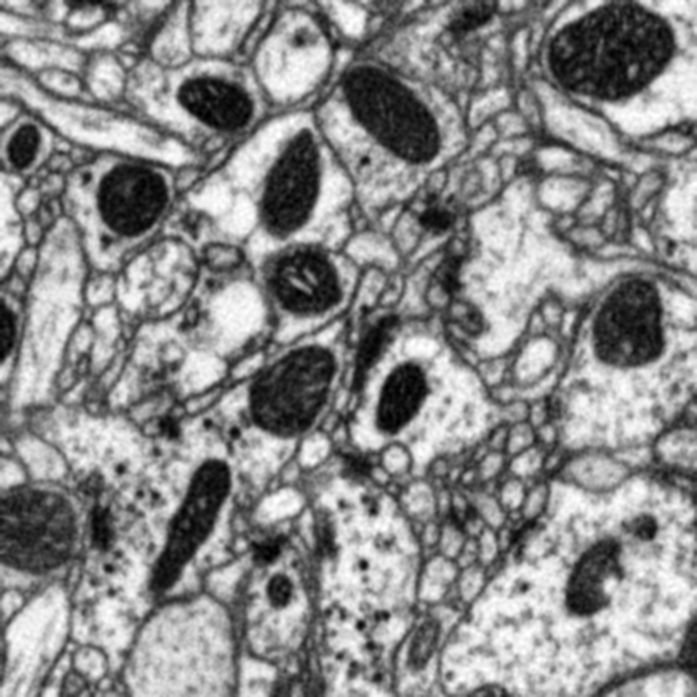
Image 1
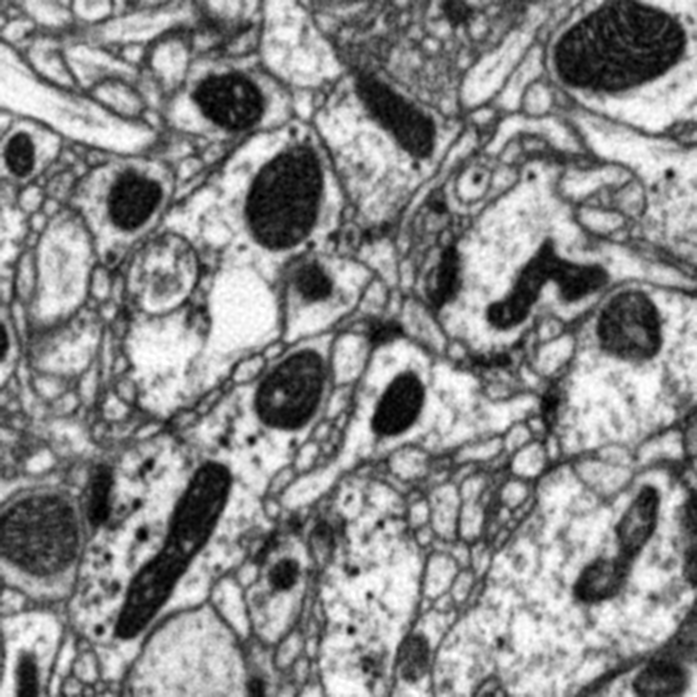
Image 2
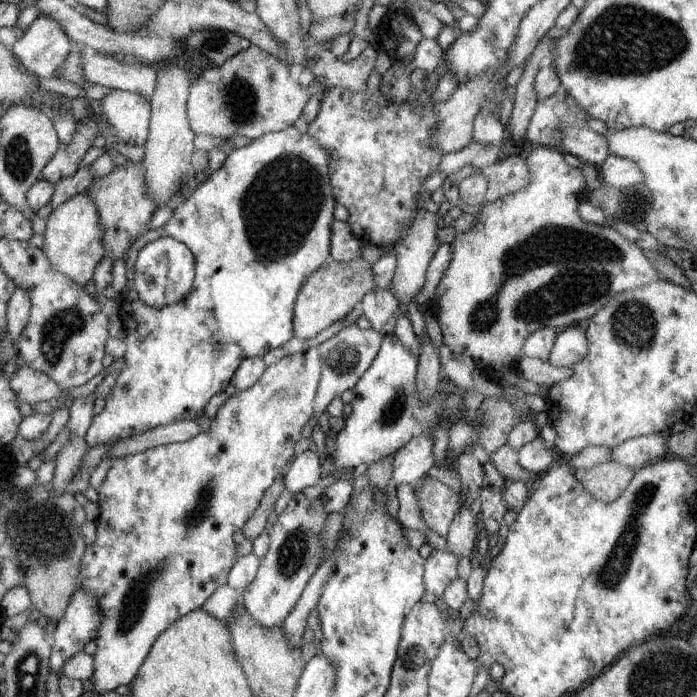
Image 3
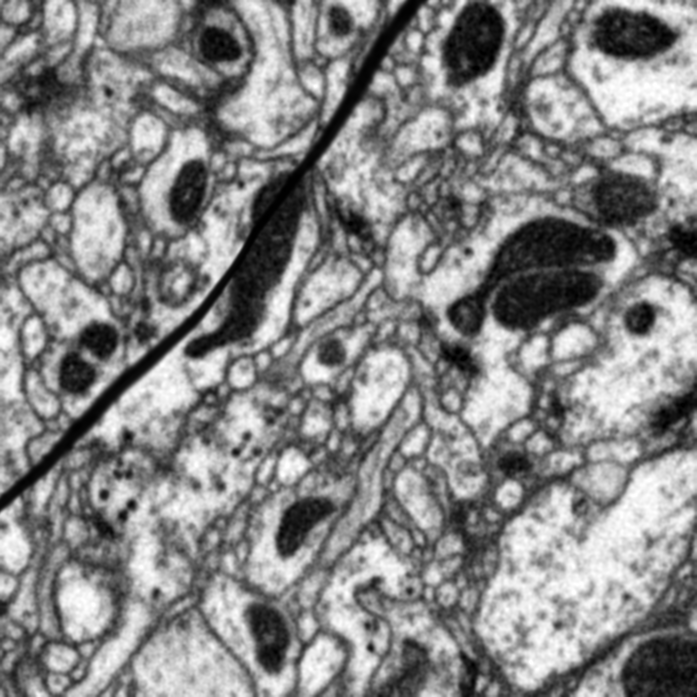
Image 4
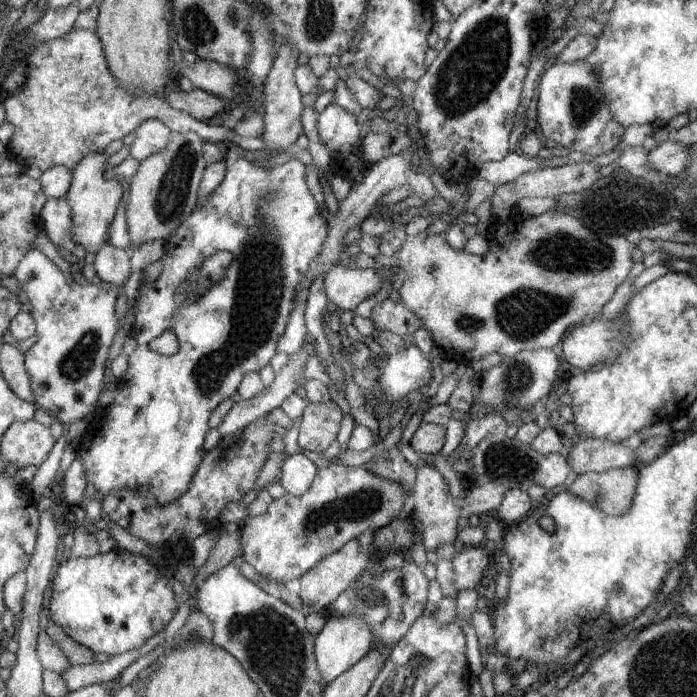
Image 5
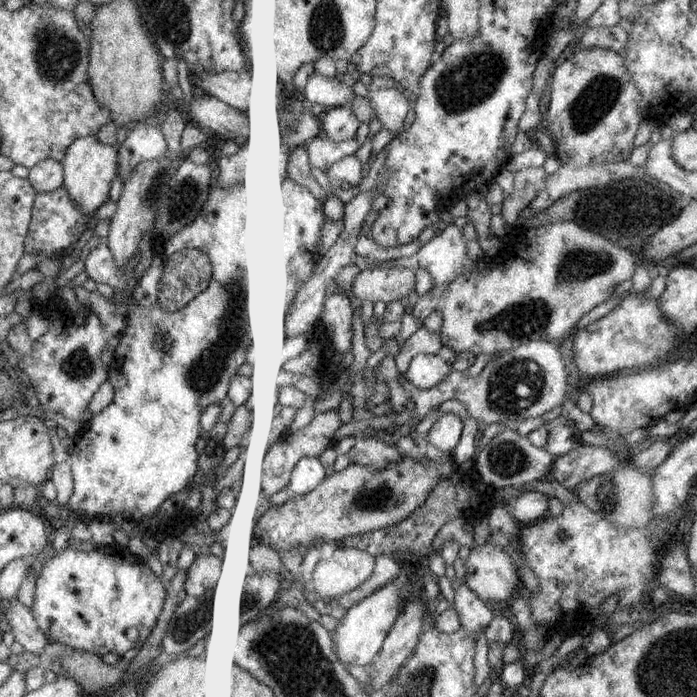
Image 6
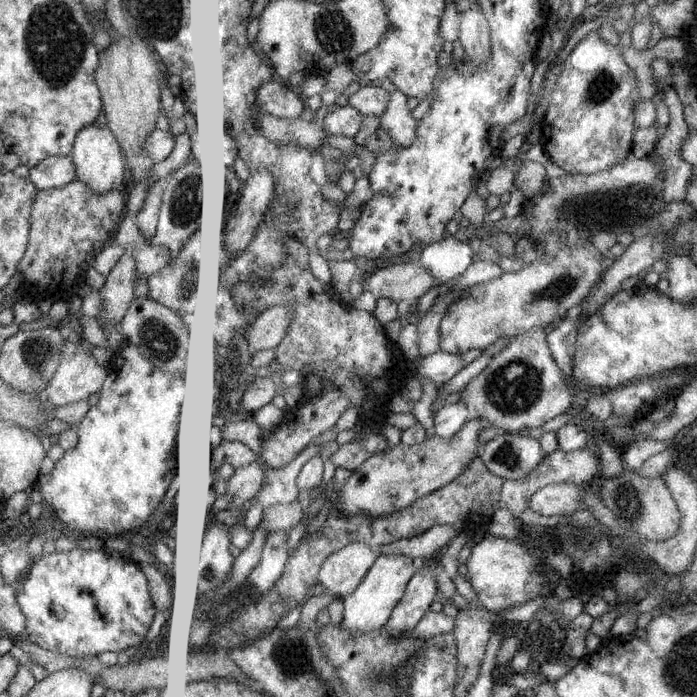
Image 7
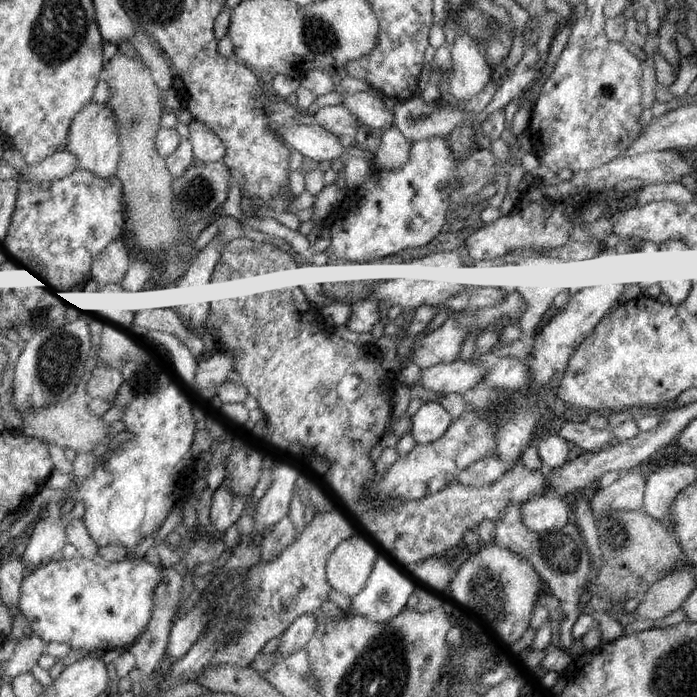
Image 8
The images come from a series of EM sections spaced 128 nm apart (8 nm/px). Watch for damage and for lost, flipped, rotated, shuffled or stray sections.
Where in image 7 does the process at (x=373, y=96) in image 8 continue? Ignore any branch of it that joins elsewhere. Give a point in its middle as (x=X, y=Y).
(x=372, y=100)

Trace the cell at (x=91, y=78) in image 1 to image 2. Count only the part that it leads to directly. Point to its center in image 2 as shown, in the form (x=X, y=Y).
(x=116, y=96)

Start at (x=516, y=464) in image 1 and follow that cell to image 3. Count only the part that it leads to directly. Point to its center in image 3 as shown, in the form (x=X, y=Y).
(x=537, y=457)

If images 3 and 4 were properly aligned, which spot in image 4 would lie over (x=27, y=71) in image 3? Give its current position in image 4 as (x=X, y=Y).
(x=31, y=74)

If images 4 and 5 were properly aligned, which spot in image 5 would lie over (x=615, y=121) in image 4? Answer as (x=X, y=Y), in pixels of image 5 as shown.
(x=619, y=125)

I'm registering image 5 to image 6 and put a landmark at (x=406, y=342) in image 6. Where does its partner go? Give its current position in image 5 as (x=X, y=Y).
(x=394, y=341)

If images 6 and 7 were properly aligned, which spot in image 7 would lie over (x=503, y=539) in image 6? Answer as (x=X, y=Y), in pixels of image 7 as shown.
(x=506, y=538)

